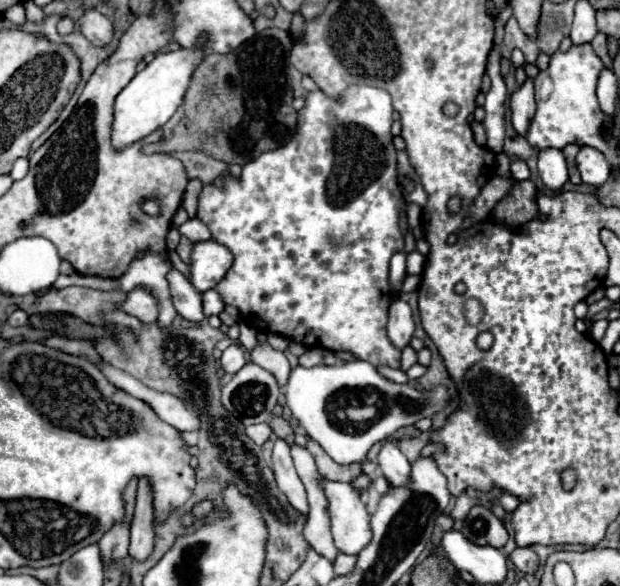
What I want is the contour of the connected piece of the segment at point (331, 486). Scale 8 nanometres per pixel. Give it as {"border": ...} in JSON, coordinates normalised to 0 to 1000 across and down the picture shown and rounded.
{"border":[[[518,821],[534,879],[534,906],[540,933],[560,947],[579,947],[579,940],[598,923],[595,875],[579,841],[563,824]]]}

